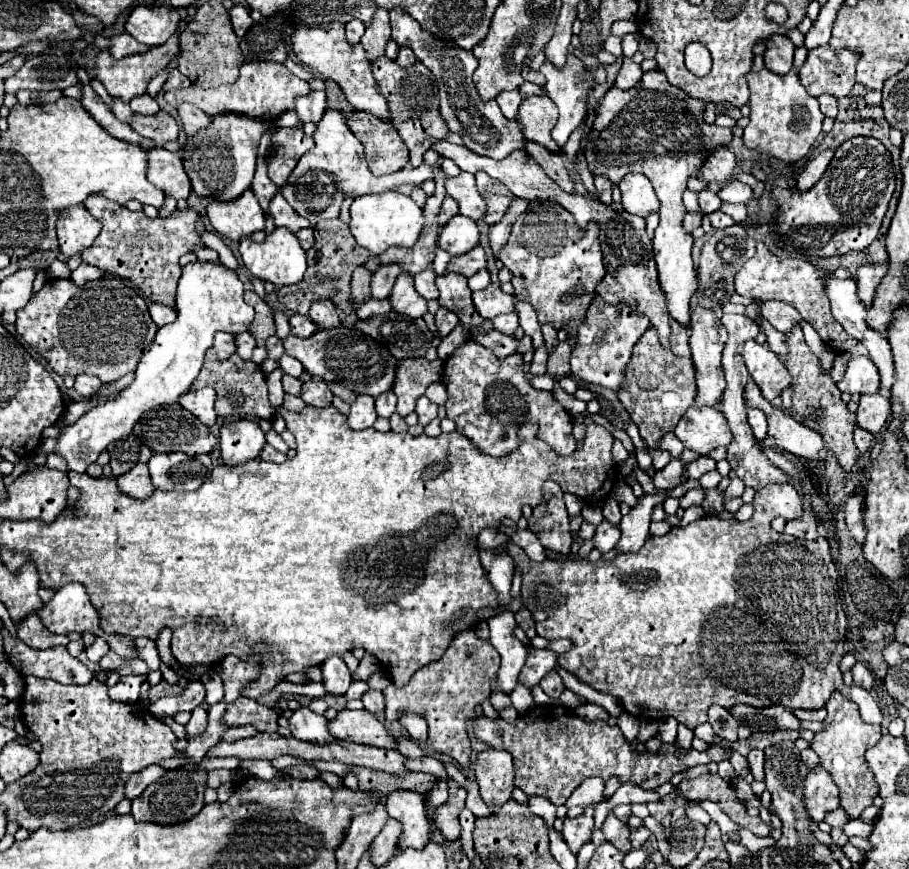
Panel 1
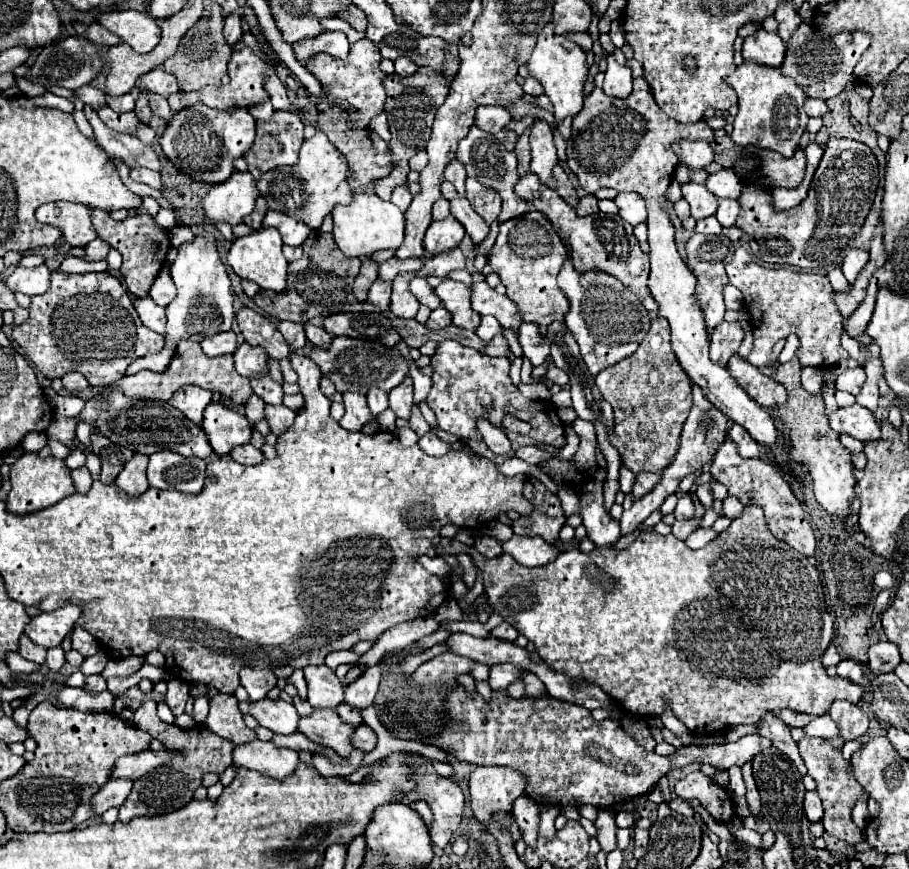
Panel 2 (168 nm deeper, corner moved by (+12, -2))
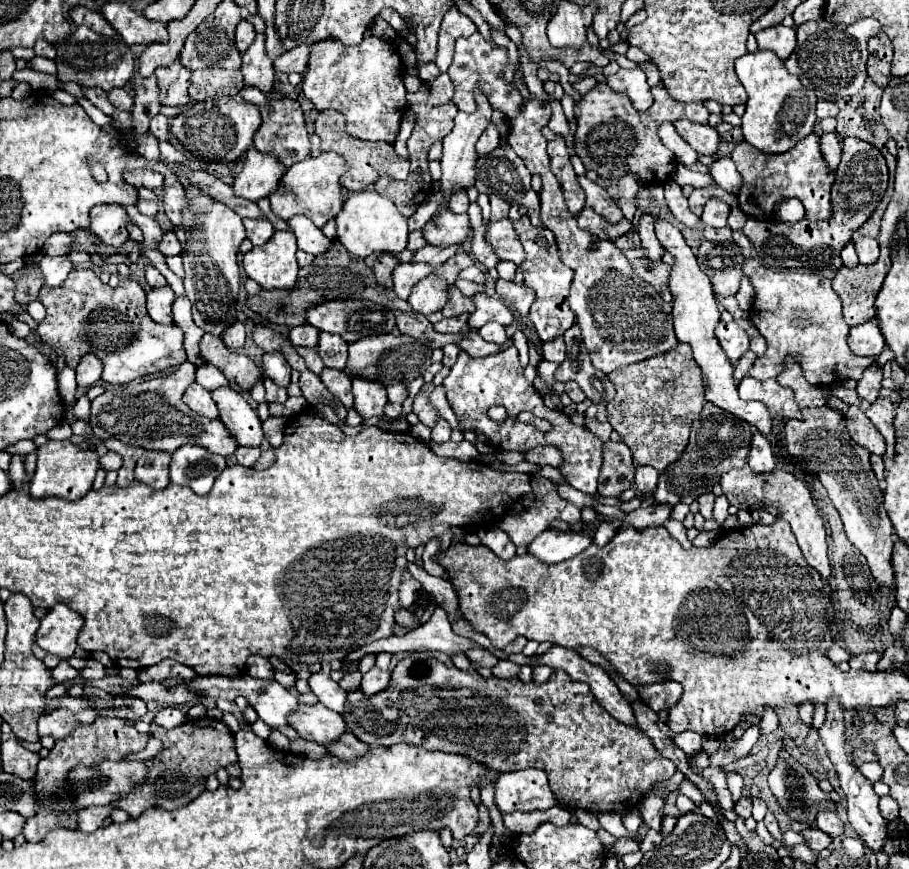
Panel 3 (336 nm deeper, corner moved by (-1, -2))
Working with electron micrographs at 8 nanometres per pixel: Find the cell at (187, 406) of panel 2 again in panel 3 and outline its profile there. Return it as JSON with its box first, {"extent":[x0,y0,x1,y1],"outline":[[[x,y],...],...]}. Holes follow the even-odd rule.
{"extent":[183,383,219,419],"outline":[[[191,383],[185,389],[183,401],[189,405],[189,409],[193,409],[195,413],[199,413],[203,417],[209,417],[209,419],[219,417],[219,411],[217,411],[215,401],[211,399],[211,393],[207,389],[203,389],[199,383]]]}

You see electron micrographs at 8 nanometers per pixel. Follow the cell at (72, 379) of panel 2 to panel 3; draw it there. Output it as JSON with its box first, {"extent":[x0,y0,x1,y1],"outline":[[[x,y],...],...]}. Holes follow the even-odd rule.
{"extent":[77,353,103,387],"outline":[[[87,353],[81,357],[77,365],[77,385],[91,387],[101,379],[101,373],[103,373],[101,361],[93,353]]]}

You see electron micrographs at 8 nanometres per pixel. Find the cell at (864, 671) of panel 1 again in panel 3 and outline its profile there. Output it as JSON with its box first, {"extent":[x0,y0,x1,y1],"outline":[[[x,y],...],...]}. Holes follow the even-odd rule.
{"extent":[849,651,879,671],"outline":[[[867,651],[861,655],[853,655],[849,659],[851,669],[863,669],[863,671],[875,671],[875,665],[879,661],[879,653],[877,651]]]}

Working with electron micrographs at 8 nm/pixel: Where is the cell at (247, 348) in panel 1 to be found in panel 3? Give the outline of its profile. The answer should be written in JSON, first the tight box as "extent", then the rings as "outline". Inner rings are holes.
{"extent":[263,353,291,387],"outline":[[[265,353],[263,375],[273,379],[273,383],[277,383],[279,387],[287,387],[291,379],[291,367],[281,353]]]}

